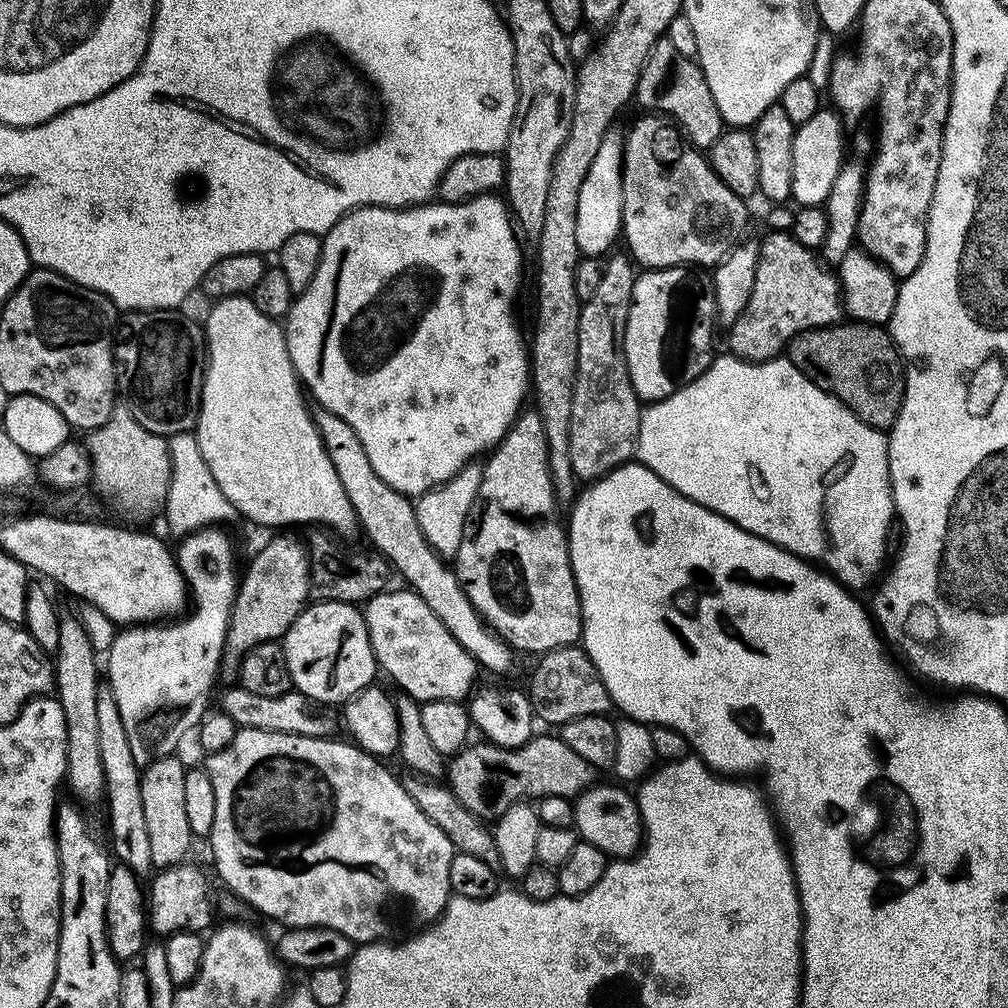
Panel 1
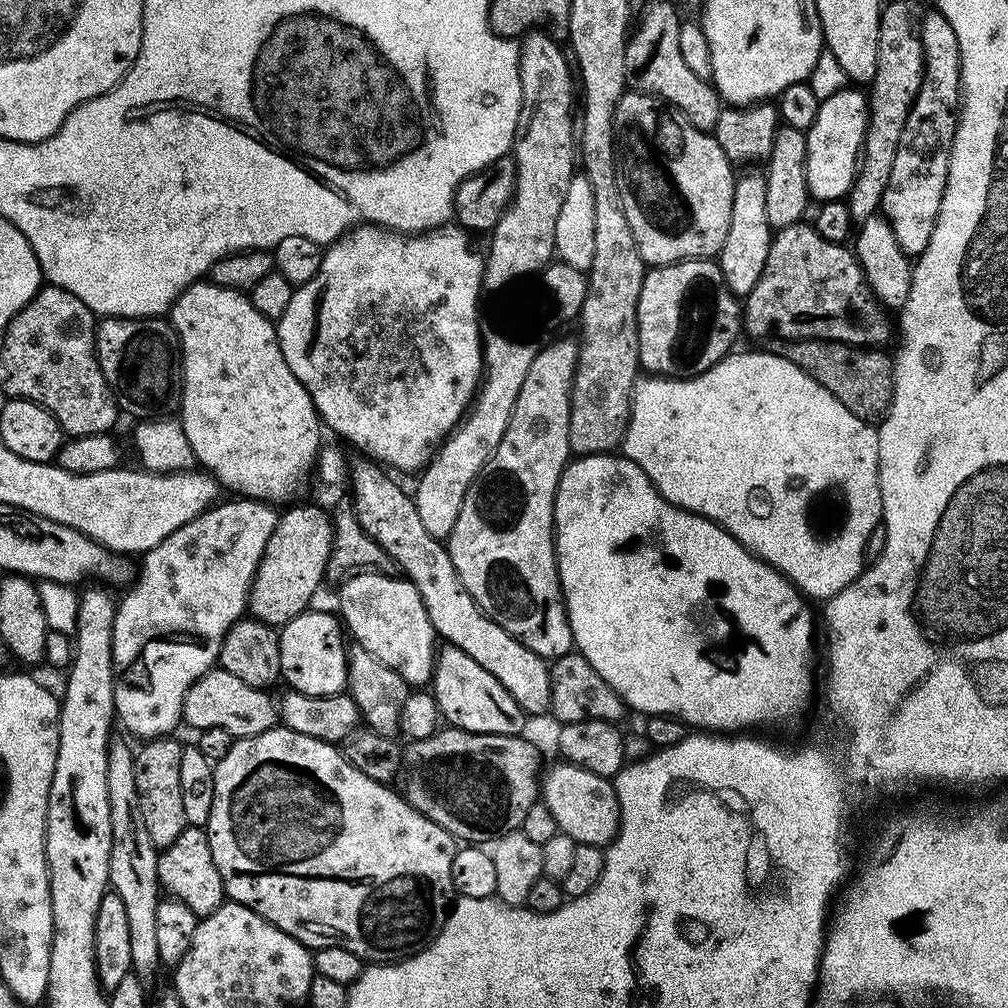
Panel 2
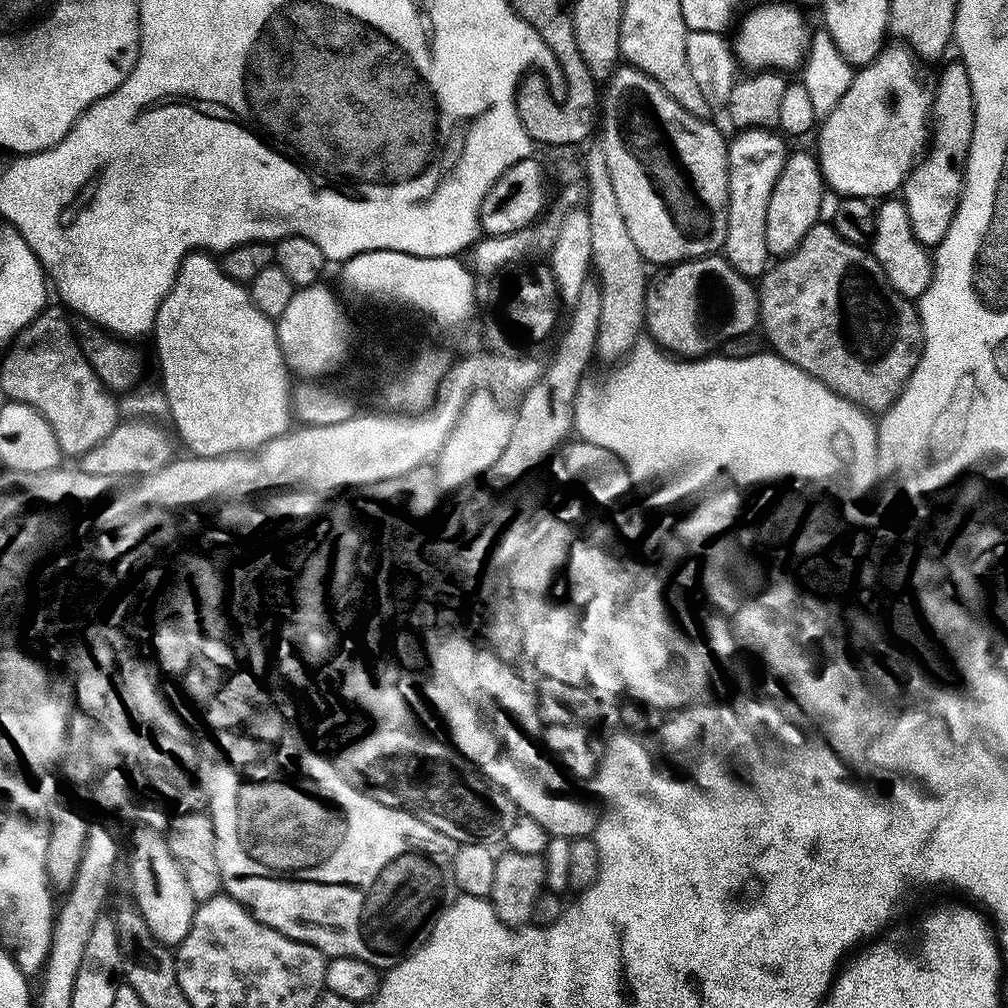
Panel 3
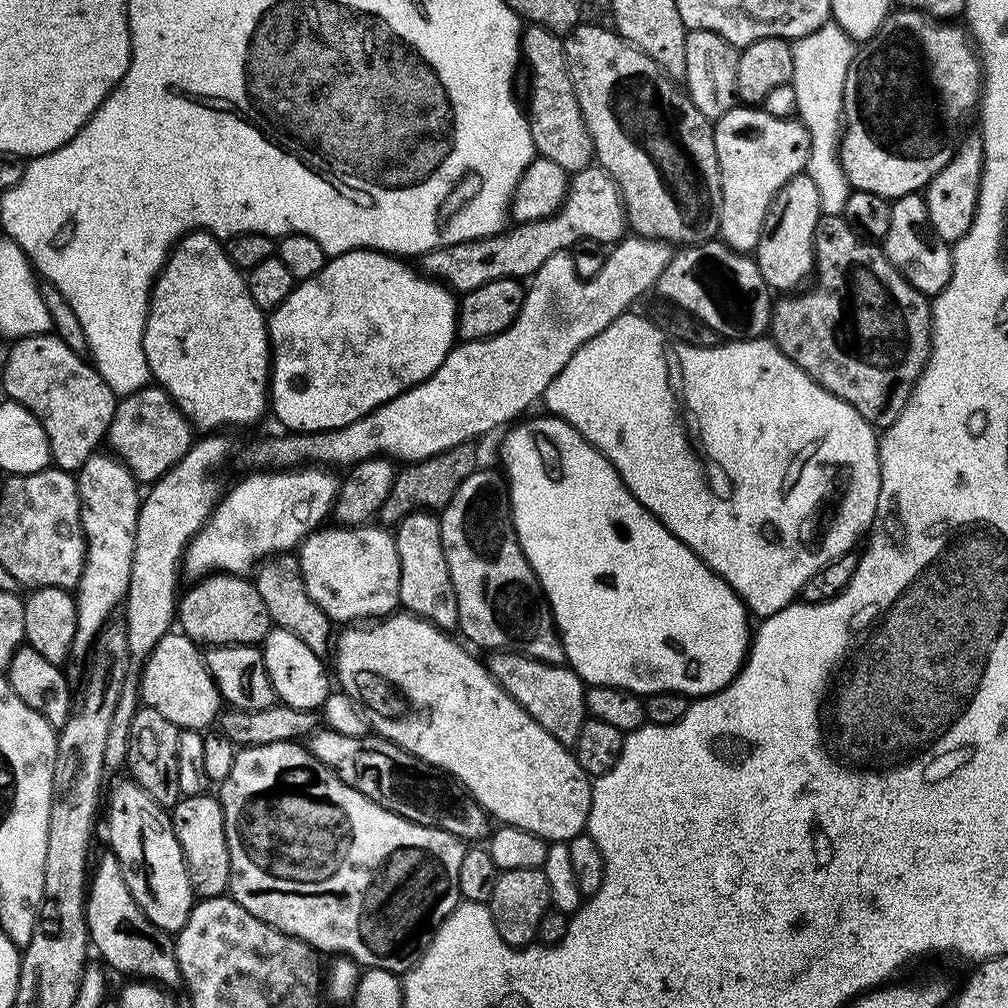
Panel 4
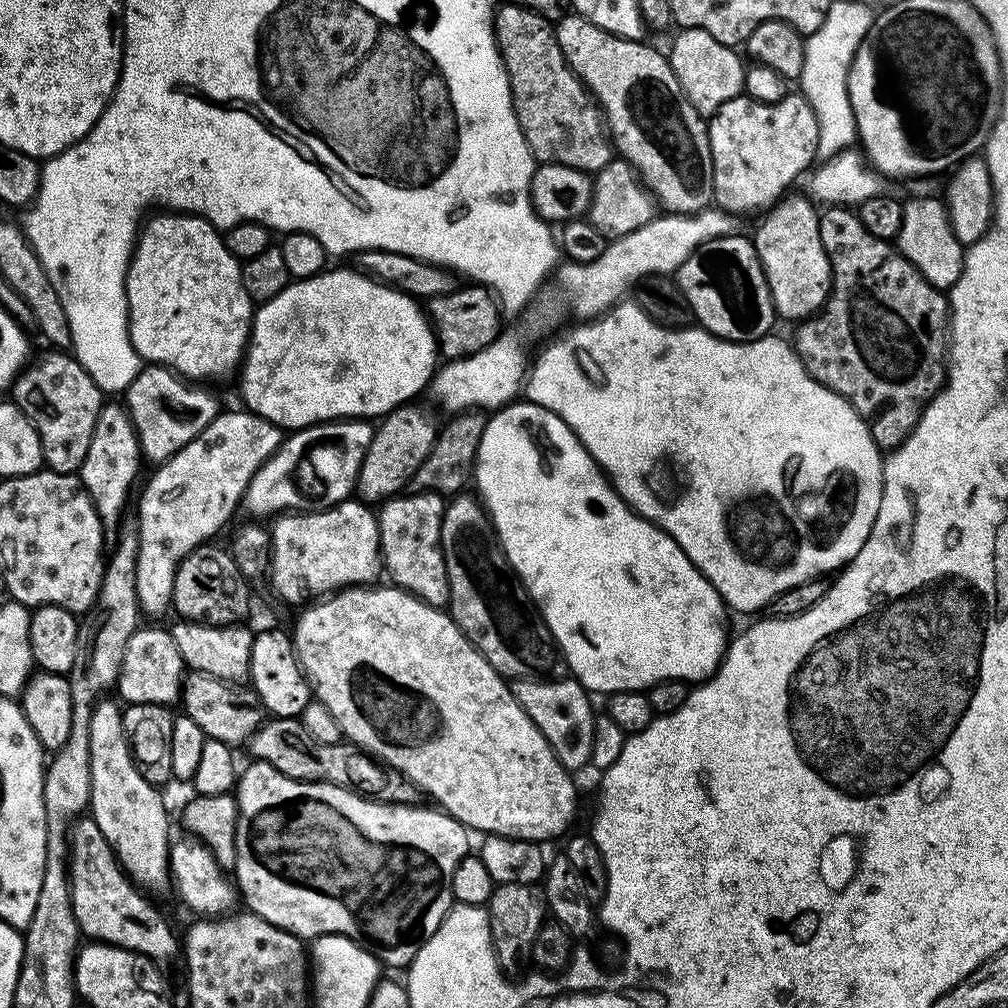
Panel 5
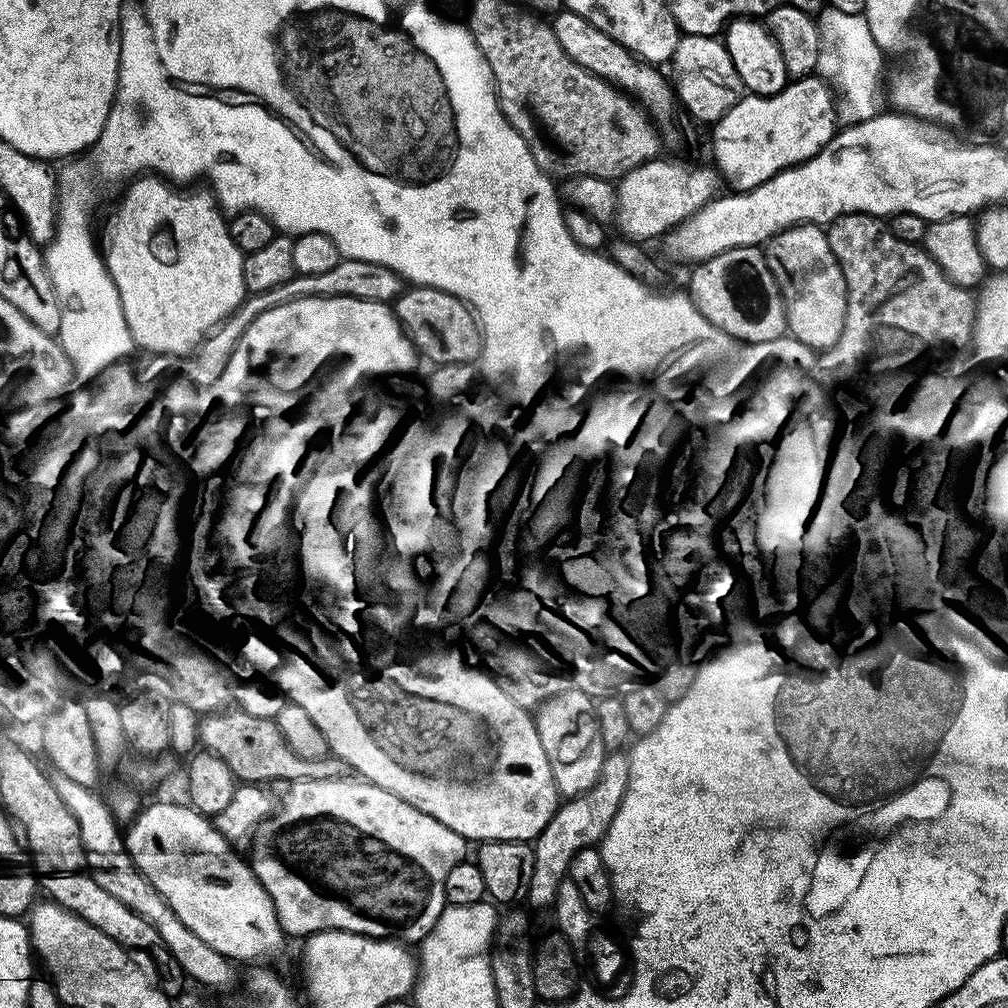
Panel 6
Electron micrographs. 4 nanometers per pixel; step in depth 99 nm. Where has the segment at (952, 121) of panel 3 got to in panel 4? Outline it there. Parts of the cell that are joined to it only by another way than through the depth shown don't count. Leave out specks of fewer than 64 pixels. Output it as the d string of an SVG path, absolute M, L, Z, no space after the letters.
M973 130L968 137L961 139L956 146L956 152L942 166L942 170L922 195L928 211L928 223L931 231L939 239L945 242L955 242L964 235L964 232L972 225L972 219L976 213L976 203L980 193L980 175L984 169L984 138L979 131Z

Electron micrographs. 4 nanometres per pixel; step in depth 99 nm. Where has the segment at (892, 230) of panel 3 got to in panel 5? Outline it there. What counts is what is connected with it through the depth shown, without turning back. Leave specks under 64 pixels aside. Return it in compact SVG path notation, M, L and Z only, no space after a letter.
M916 196L913 200L903 201L902 230L898 230L895 246L908 261L935 288L951 290L958 282L964 266L965 245L958 242L948 217L943 199L936 196Z

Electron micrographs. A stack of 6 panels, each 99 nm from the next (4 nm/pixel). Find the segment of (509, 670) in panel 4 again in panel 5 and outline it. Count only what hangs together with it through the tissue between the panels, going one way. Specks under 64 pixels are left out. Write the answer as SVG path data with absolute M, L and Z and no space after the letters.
M524 678L520 688L515 689L517 700L526 714L542 730L551 744L560 765L569 770L588 768L594 746L597 713L592 712L592 700L587 688L575 678L568 680L540 680L544 678Z

